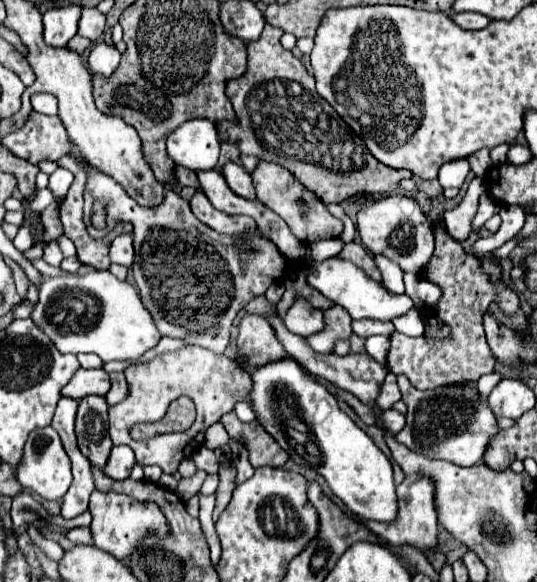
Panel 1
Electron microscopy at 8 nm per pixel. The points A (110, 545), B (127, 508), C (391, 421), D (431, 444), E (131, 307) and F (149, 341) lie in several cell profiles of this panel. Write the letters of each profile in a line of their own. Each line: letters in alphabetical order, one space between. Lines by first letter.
A B
C
D
E F

